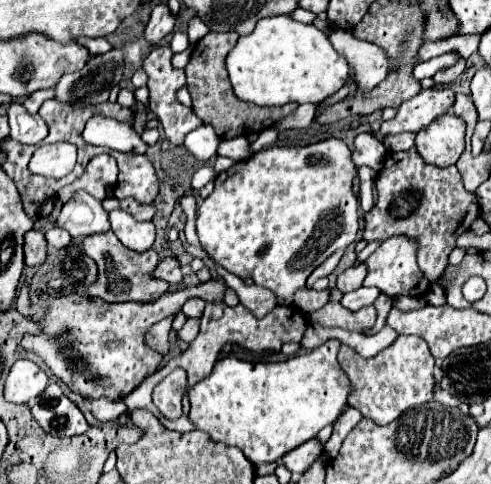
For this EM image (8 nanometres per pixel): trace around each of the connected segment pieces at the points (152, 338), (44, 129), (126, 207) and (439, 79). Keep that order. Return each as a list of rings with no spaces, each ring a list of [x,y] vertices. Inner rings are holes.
[[[166,317],[160,323],[156,323],[152,327],[150,335],[146,337],[150,341],[148,345],[152,345],[160,353],[166,353],[168,351],[168,331],[170,331],[170,327],[172,327],[172,317]]]
[[[18,101],[8,107],[8,119],[10,137],[18,143],[38,145],[48,135],[48,125],[44,123],[44,119],[40,115],[30,115]]]
[[[120,199],[120,209],[130,213],[136,221],[150,221],[154,215],[154,205],[140,205],[134,199]]]
[[[458,57],[458,61],[456,61],[452,67],[440,69],[432,79],[434,79],[436,83],[452,83],[452,81],[454,81],[462,71],[464,71],[464,67],[466,67],[464,59],[462,59],[462,57]]]

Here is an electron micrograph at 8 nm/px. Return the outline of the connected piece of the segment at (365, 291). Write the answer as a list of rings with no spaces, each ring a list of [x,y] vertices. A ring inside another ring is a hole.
[[[360,287],[356,291],[350,291],[342,297],[342,305],[350,311],[358,311],[362,307],[368,307],[376,301],[376,297],[380,295],[380,289],[376,287]]]

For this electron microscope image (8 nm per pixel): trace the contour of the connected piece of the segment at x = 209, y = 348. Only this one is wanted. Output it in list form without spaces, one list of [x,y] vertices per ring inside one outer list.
[[[212,301],[212,303],[206,303],[204,307],[204,313],[202,313],[202,323],[200,323],[200,333],[198,337],[190,343],[190,349],[184,351],[180,357],[176,359],[170,359],[164,367],[160,367],[156,373],[152,373],[146,381],[142,381],[140,387],[136,387],[130,395],[126,395],[124,403],[128,409],[146,409],[150,411],[164,427],[172,429],[172,431],[192,431],[194,425],[188,421],[188,409],[190,409],[190,403],[188,403],[188,396],[185,394],[182,398],[182,405],[184,405],[184,415],[176,421],[170,421],[166,419],[164,415],[160,415],[160,411],[156,409],[156,405],[152,403],[152,389],[176,367],[182,367],[187,374],[188,387],[196,385],[200,379],[208,377],[216,359],[218,359],[218,353],[222,349],[224,343],[236,343],[240,347],[246,347],[250,351],[280,351],[282,343],[286,341],[296,341],[300,343],[302,337],[304,337],[304,331],[306,331],[306,325],[308,325],[308,317],[304,311],[300,311],[298,307],[292,307],[292,305],[276,305],[266,317],[262,319],[256,319],[242,303],[238,303],[236,307],[228,307],[226,303],[222,301]]]

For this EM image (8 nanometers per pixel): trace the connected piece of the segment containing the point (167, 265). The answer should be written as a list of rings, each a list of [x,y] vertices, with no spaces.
[[[166,257],[166,259],[160,259],[156,271],[154,271],[154,277],[158,279],[164,279],[172,285],[178,285],[182,281],[182,273],[180,273],[180,261],[178,257]]]

